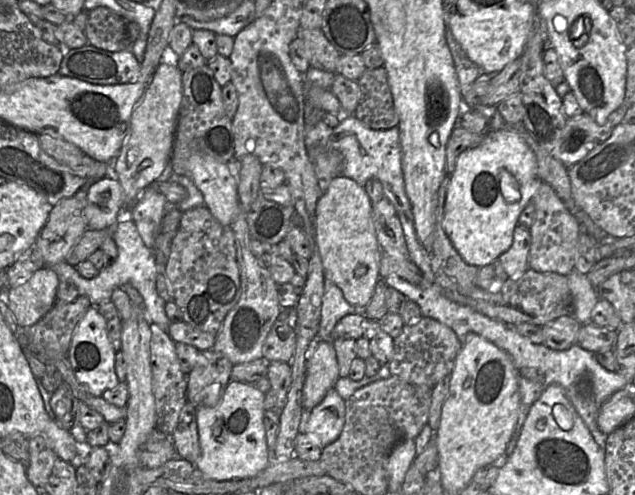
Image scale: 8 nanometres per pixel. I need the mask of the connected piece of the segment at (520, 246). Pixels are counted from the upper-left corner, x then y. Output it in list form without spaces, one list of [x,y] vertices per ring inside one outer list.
[[[517,225],[514,229],[511,247],[498,259],[509,279],[518,279],[529,270],[528,257],[530,246],[531,235],[529,230]]]

